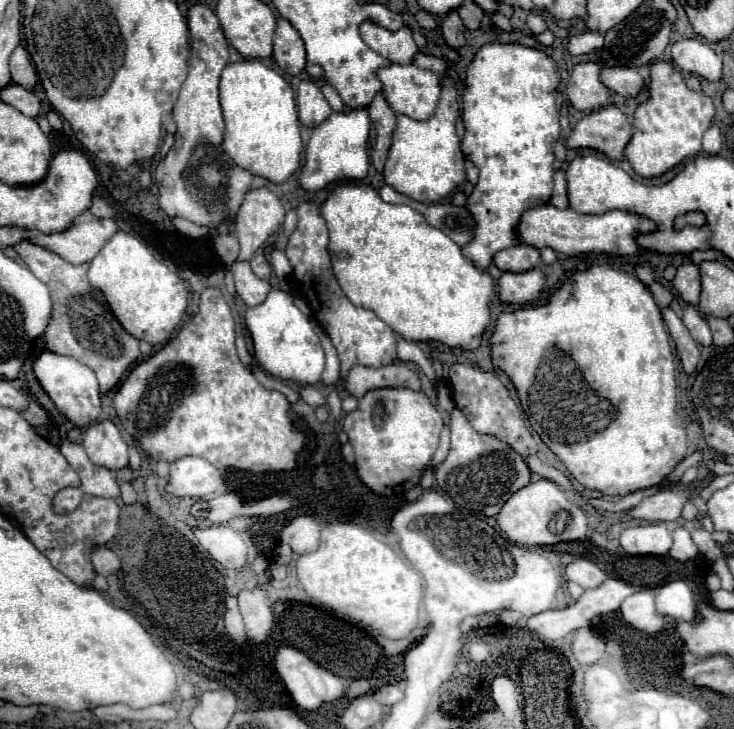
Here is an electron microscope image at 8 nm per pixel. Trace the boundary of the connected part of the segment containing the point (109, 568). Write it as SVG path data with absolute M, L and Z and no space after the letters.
M108 546L94 548L94 552L92 552L92 564L94 564L94 570L98 574L102 574L102 576L108 576L108 574L112 574L112 572L116 572L120 568L118 556Z

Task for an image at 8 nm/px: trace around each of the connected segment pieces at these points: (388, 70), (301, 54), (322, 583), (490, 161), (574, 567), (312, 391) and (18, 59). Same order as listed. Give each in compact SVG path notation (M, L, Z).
M390 64L382 70L378 70L378 78L384 84L384 88L382 88L384 96L396 114L406 114L414 120L428 120L438 106L442 82L448 78L448 74L440 76L432 70L424 70L414 64Z
M280 18L274 32L274 54L272 58L286 74L300 74L306 66L306 50L296 28Z
M326 524L322 528L320 548L316 552L302 554L298 558L296 572L310 598L378 630L386 638L406 638L418 626L422 576L392 546L356 524Z
M498 42L484 44L474 60L470 62L470 66L466 68L466 78L464 78L464 90L462 90L462 120L464 120L464 138L462 138L462 152L472 158L472 162L478 166L480 170L480 178L472 190L472 194L468 196L466 208L472 212L474 220L478 222L478 226L474 228L474 240L470 244L466 244L464 256L470 258L478 268L486 270L494 258L494 254L498 250L510 248L518 244L518 224L520 224L520 216L528 210L528 208L536 208L542 204L548 204L552 198L552 174L554 174L554 142L560 136L560 124L558 124L558 108L556 108L556 92L560 86L560 74L558 74L558 66L556 62L544 52L544 50L536 50L536 48L528 48L522 44L501 44Z
M578 558L572 564L568 564L566 578L580 584L582 588L594 588L594 586L600 586L608 576L594 562L586 558Z
M304 386L302 388L302 392L300 392L300 396L310 404L310 406L324 406L326 404L326 398L324 398L324 394L320 392L320 390L316 390L316 388L312 388L312 386Z
M18 46L10 56L10 74L14 84L20 84L28 90L32 90L36 84L36 68L22 46Z

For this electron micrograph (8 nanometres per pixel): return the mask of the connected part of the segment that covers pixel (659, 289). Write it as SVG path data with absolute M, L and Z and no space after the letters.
M653 282L650 285L650 291L657 303L657 305L663 309L670 305L672 301L672 294L660 283Z

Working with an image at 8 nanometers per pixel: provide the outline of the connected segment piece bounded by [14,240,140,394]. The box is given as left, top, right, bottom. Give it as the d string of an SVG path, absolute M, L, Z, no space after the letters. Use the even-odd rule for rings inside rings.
M26 240L16 244L14 248L20 254L20 258L28 264L28 268L36 274L36 278L48 284L52 294L54 310L44 334L46 348L54 354L72 356L78 362L90 366L96 372L100 394L108 394L110 390L114 390L126 376L130 366L140 358L140 348L138 340L132 338L114 318L104 294L90 286L86 278L88 264L70 264L58 254Z

